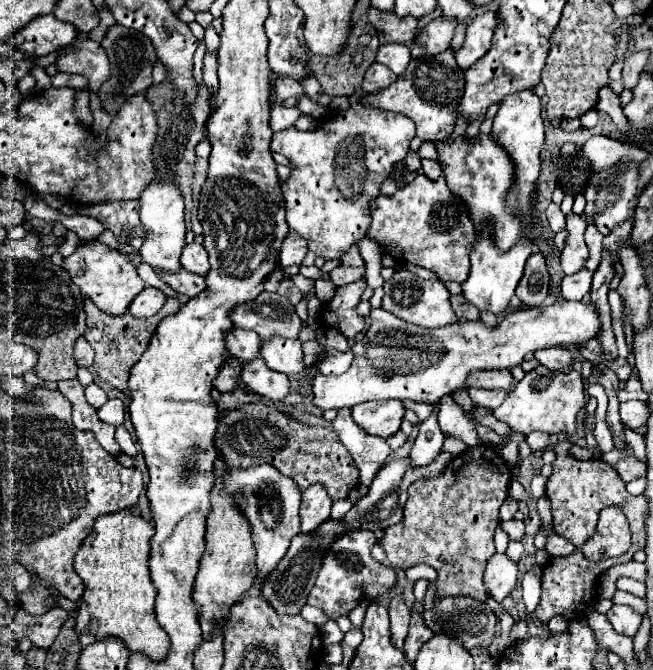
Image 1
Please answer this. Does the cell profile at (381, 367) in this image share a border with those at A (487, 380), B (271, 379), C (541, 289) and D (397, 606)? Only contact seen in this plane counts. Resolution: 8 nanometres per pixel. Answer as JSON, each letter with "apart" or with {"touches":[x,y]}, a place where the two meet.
{"A":{"touches":[482,370]},"B":"apart","C":{"touches":[533,305]},"D":"apart"}

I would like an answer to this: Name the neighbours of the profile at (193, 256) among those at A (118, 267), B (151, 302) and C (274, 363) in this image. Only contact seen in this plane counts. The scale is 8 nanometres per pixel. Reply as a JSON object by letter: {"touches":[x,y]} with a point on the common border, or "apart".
{"A":"apart","B":"apart","C":"apart"}

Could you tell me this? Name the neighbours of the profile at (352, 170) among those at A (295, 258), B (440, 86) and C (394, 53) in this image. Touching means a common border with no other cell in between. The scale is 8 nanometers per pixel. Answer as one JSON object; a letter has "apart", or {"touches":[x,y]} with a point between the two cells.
{"A":{"touches":[302,237]},"B":{"touches":[386,110]},"C":{"touches":[387,67]}}

